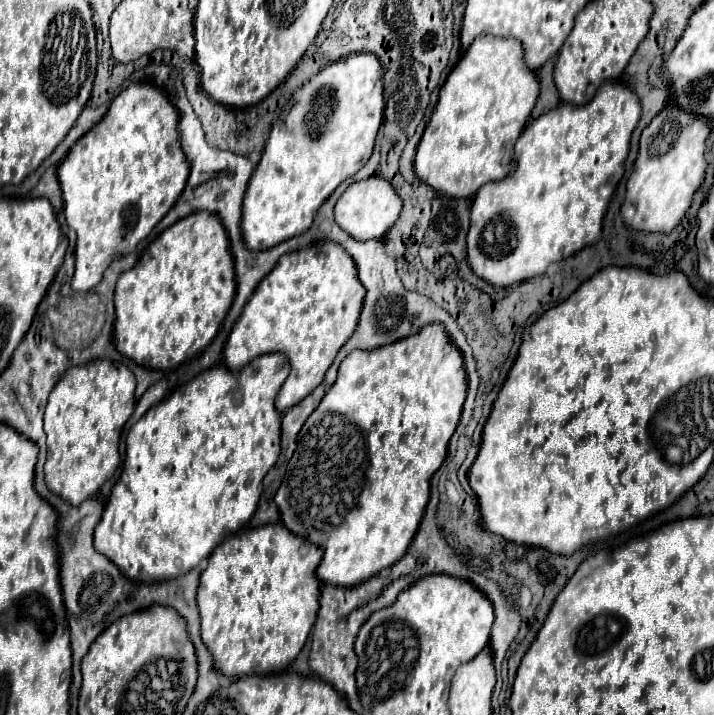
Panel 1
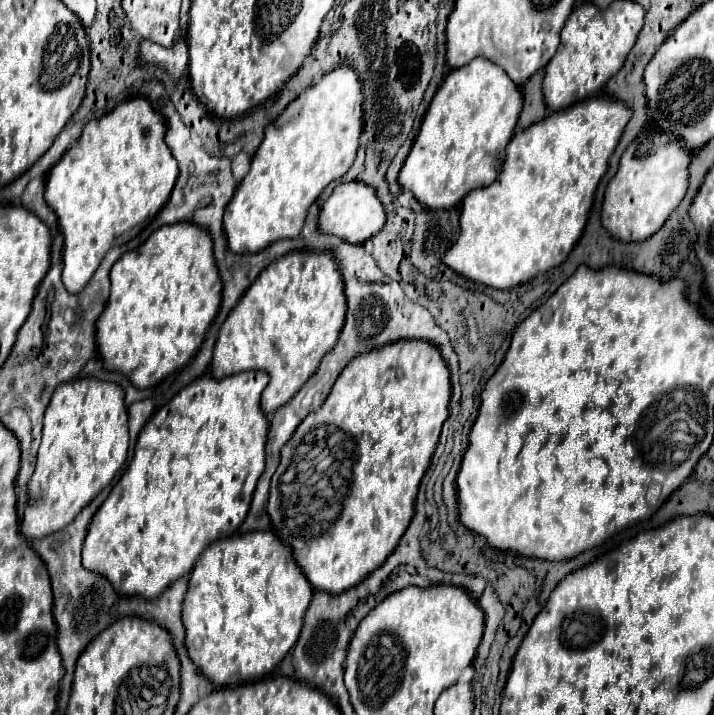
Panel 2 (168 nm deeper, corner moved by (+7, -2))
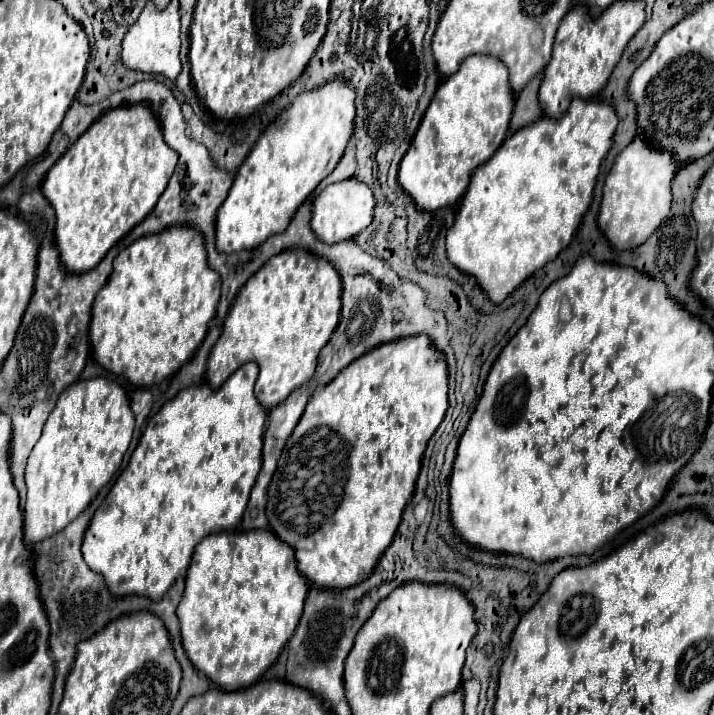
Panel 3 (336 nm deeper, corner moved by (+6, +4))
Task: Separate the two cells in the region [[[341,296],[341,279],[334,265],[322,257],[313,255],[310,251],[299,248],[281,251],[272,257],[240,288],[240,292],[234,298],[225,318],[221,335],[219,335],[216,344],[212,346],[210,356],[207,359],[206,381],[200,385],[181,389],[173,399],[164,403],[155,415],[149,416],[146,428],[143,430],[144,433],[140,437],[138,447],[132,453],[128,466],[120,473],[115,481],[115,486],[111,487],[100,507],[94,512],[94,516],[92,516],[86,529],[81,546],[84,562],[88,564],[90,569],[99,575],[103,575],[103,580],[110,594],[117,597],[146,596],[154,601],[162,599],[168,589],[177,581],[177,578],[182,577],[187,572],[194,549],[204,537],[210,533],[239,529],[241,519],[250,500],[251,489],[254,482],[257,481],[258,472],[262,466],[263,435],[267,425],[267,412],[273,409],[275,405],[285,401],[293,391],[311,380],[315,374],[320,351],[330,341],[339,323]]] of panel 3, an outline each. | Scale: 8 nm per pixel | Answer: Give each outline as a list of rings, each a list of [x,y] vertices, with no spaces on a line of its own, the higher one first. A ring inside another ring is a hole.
[[[291,248],[281,251],[281,253],[278,253],[278,255],[272,257],[264,263],[263,267],[261,267],[259,271],[254,273],[254,275],[246,281],[245,285],[240,288],[240,292],[236,295],[236,298],[234,298],[234,302],[229,309],[221,329],[221,335],[219,335],[219,339],[217,339],[216,344],[212,346],[210,356],[207,359],[207,385],[209,385],[209,387],[213,387],[214,389],[218,389],[218,386],[221,386],[223,381],[226,381],[226,379],[230,377],[230,374],[234,373],[235,369],[239,369],[239,366],[242,366],[247,362],[256,363],[259,367],[258,378],[255,383],[256,399],[260,405],[263,405],[264,409],[267,409],[267,411],[273,409],[275,405],[279,405],[279,403],[285,401],[285,399],[290,396],[293,391],[298,389],[298,387],[301,387],[301,385],[304,385],[307,381],[311,380],[315,374],[318,366],[320,351],[322,351],[322,348],[324,348],[328,341],[330,341],[330,338],[332,338],[332,335],[336,330],[336,326],[339,323],[341,296],[342,285],[340,275],[332,263],[322,257],[313,255],[313,253],[310,253],[310,251],[305,251],[304,249]]]
[[[247,362],[239,366],[239,369],[235,369],[234,373],[230,374],[230,377],[223,381],[221,386],[218,386],[218,389],[209,387],[206,381],[200,385],[185,387],[173,399],[164,403],[155,415],[149,416],[146,428],[143,430],[144,433],[142,433],[140,442],[137,445],[138,447],[132,453],[132,458],[126,469],[116,479],[115,486],[111,487],[100,507],[94,512],[81,546],[84,562],[88,564],[90,569],[93,569],[99,575],[103,575],[103,580],[110,594],[114,594],[117,597],[127,597],[129,595],[146,596],[154,601],[162,599],[168,589],[177,581],[177,578],[182,577],[187,572],[194,549],[204,537],[207,537],[210,533],[239,529],[241,519],[250,500],[251,489],[254,486],[254,482],[257,481],[263,459],[263,435],[267,425],[268,411],[258,403],[255,396],[255,383],[258,373],[258,365],[253,362]]]

